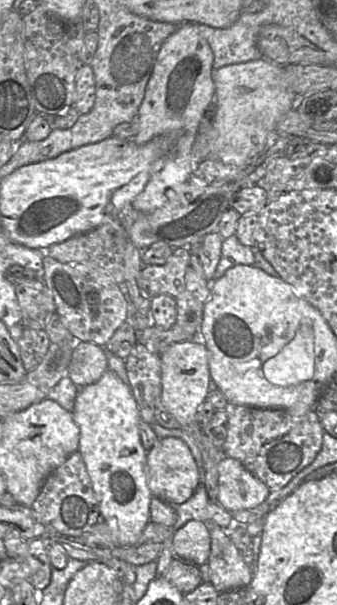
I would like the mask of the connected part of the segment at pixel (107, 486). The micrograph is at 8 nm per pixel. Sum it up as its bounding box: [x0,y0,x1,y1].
[72,369,153,546]

